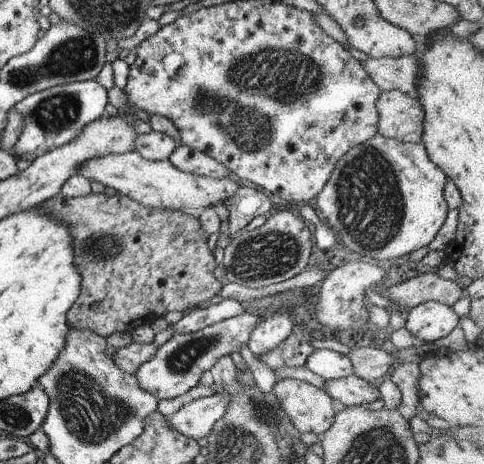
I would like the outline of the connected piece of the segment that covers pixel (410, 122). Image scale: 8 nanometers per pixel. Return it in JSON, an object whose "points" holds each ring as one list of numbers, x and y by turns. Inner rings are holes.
{"points":[[400,90,383,91,376,102,378,132,405,143,421,143,424,108,416,95]]}

